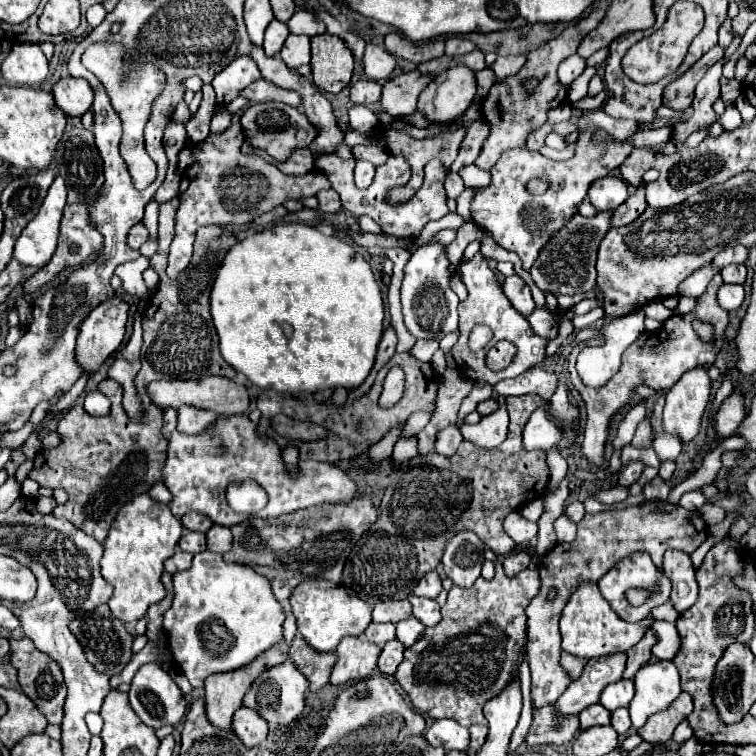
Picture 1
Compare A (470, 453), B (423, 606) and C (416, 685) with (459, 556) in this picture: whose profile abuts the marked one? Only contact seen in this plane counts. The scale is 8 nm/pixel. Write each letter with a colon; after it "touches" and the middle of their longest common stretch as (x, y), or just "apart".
A: touches (458, 532)
B: apart
C: touches (468, 586)

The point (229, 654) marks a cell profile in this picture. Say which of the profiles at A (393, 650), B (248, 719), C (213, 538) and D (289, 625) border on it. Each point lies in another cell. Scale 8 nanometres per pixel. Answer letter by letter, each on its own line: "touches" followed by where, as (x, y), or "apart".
A: apart
B: apart
C: touches (214, 552)
D: touches (282, 625)

